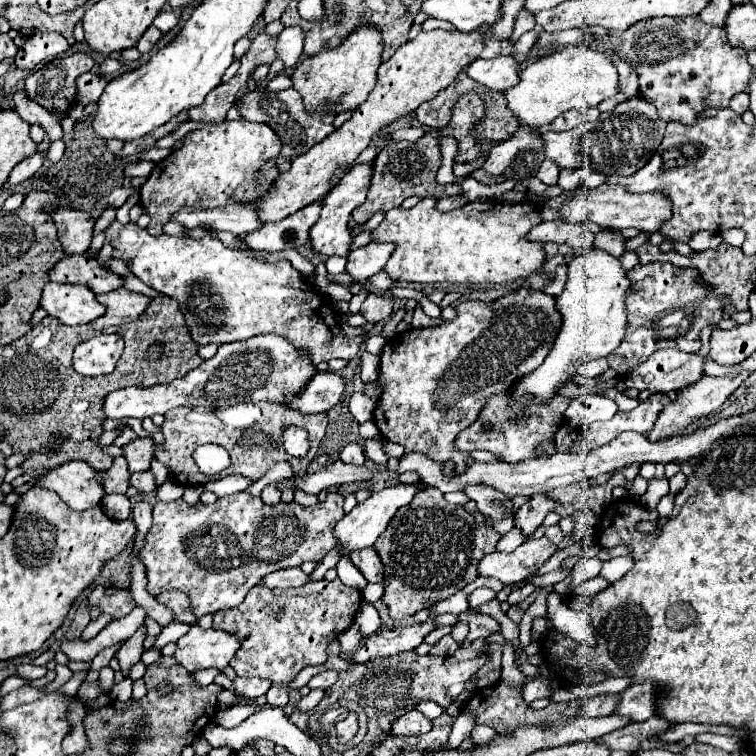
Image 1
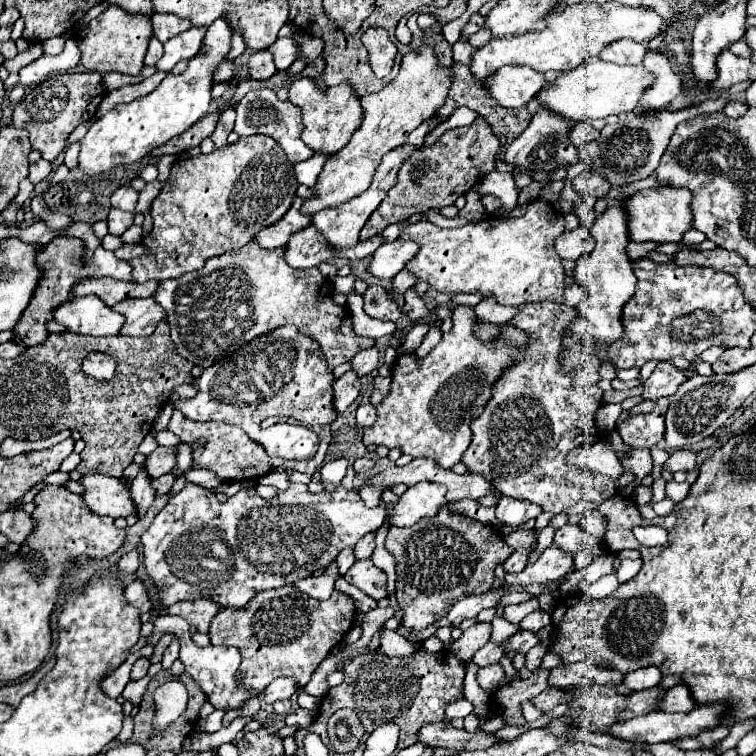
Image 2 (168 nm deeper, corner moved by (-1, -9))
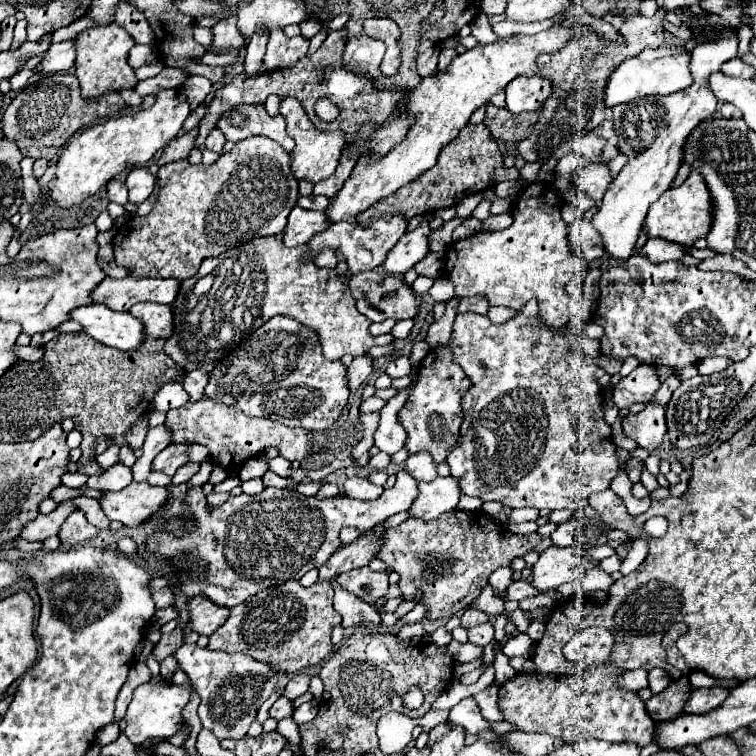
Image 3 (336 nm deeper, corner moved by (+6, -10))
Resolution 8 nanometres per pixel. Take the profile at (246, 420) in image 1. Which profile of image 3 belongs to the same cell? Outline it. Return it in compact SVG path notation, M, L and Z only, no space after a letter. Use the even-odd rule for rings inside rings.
M209 398L195 404L189 402L177 410L169 410L165 426L171 426L173 443L195 442L195 438L205 438L205 446L209 448L213 462L229 470L237 470L243 462L247 462L251 456L257 456L267 446L277 446L281 456L289 462L303 462L313 452L313 434L309 430L287 428L267 418L251 418L241 410Z

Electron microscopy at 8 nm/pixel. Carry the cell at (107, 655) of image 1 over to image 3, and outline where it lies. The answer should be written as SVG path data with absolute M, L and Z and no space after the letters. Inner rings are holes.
M183 644L175 652L175 658L201 698L199 720L203 728L211 730L219 740L241 740L255 720L261 704L275 692L275 686L281 678L281 672L275 672L275 668L269 664L257 662L247 654L211 652L197 644Z

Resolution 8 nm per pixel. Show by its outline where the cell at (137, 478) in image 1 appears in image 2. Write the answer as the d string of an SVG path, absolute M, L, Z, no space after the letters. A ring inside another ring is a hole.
M166 473L166 475L158 477L158 479L154 479L154 481L152 481L152 487L156 489L156 495L164 495L164 493L168 493L168 491L172 489L174 479L176 479L176 477L174 477L172 473Z

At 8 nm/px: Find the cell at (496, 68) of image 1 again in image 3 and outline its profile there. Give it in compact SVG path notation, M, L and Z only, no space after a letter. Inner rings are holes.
M537 74L515 78L509 86L505 86L505 96L511 112L535 112L551 96L551 80Z

